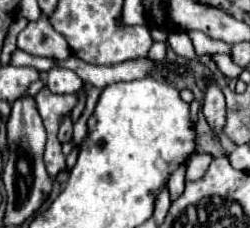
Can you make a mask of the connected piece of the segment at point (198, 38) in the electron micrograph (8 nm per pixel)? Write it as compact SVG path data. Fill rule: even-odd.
M190 31L188 33L192 43L194 43L194 49L196 49L196 55L214 55L214 53L224 53L224 55L232 55L232 47L228 43L220 43L220 41L214 41L214 39L208 39L202 31Z

